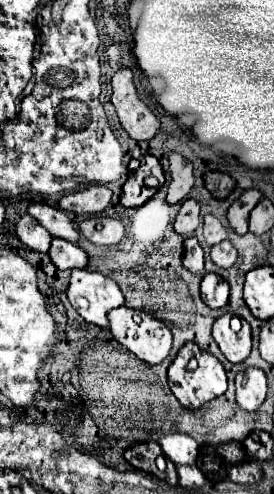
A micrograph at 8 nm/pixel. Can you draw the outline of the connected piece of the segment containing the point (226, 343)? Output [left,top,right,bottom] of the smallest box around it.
[212,313,252,363]

